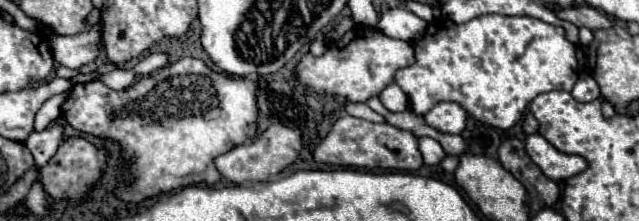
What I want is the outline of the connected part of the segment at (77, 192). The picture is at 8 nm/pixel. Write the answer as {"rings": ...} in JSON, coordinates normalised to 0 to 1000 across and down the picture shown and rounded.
{"rings":[[[110,620],[91,665],[88,701],[75,729],[75,747],[63,765],[63,819],[69,828],[72,873],[78,873],[85,900],[125,900],[153,819],[166,719],[166,683],[150,674],[128,620]]]}

